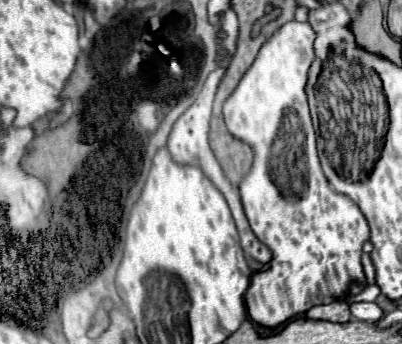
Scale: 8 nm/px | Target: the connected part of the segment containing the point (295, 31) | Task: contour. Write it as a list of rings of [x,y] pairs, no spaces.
[[[286,22],[258,52],[254,64],[238,82],[236,90],[224,102],[222,114],[228,132],[248,144],[254,152],[250,172],[240,182],[240,196],[250,228],[256,238],[272,252],[266,270],[252,274],[252,284],[244,296],[248,318],[262,328],[276,328],[288,320],[306,314],[320,304],[332,304],[350,292],[352,284],[364,284],[360,262],[362,244],[370,238],[370,228],[360,208],[348,198],[334,192],[320,168],[316,152],[316,134],[310,122],[306,102],[306,74],[314,60],[314,32],[308,22]]]

